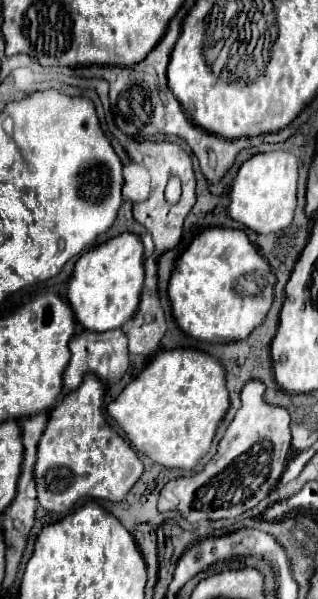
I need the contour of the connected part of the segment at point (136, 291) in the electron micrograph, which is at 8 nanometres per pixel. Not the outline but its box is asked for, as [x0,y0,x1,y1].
[68,233,144,333]

